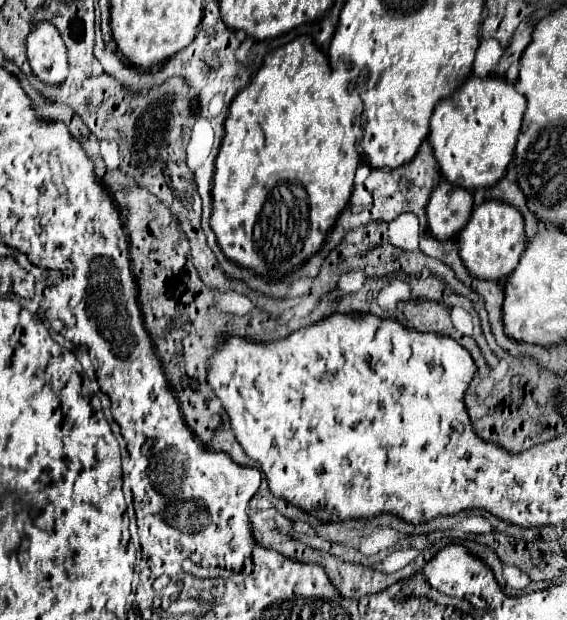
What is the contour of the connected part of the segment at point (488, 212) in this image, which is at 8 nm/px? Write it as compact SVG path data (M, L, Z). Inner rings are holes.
M495 200L483 202L473 210L467 226L461 230L457 238L457 244L459 244L459 254L465 268L475 278L503 280L517 268L519 258L527 246L523 216L517 208L505 202L495 202Z

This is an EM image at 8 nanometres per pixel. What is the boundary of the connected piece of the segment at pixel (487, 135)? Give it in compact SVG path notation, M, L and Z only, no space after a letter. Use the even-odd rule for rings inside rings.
M471 74L469 80L465 80L449 98L437 102L431 116L429 144L437 158L441 176L453 186L469 190L495 186L505 176L505 170L513 158L513 150L523 122L523 112L525 112L525 96L513 84L509 84L503 78L477 78Z

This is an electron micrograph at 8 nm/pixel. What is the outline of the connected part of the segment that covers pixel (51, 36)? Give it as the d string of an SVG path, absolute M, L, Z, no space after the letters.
M37 24L27 38L27 56L33 74L49 86L59 86L67 78L67 48L61 34L49 24Z

